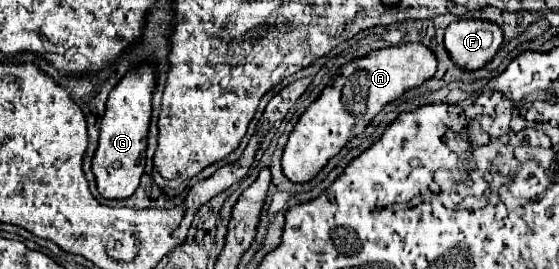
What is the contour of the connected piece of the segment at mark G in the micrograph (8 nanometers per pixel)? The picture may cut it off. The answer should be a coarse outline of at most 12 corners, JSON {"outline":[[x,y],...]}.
{"outline":[[154,67],[108,97],[92,171],[104,199],[126,199],[144,173]]}

